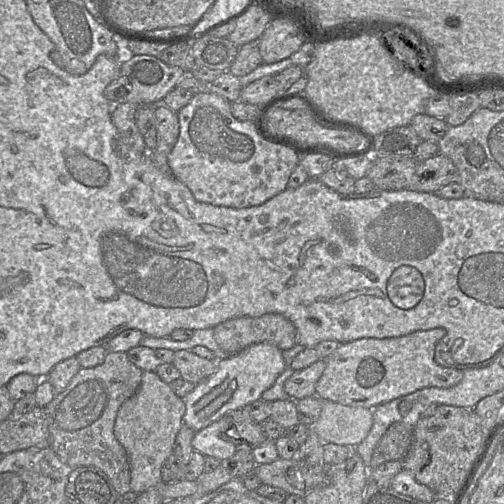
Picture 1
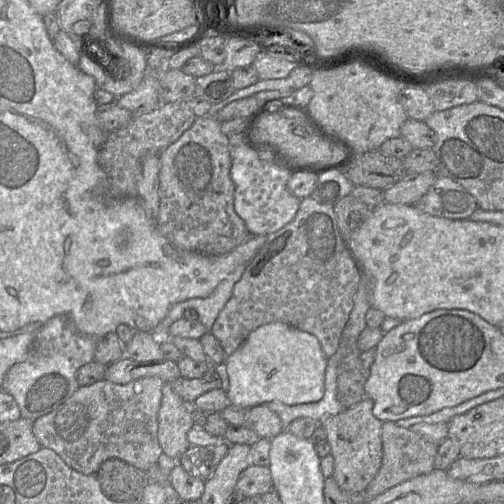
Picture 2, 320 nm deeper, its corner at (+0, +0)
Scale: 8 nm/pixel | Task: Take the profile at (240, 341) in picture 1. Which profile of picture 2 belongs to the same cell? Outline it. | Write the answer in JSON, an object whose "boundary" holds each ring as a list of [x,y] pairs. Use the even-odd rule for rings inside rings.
{"boundary":[[[313,196],[300,200],[295,218],[267,236],[265,244],[246,266],[230,299],[212,325],[210,332],[220,342],[226,356],[234,353],[259,326],[275,321],[315,335],[327,357],[332,356],[339,347],[359,289],[361,271],[339,231],[334,205],[319,202]]]}

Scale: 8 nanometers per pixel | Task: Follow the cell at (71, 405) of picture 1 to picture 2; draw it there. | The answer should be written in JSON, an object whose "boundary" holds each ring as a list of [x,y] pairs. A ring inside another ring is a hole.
{"boundary":[[[145,377],[127,384],[101,380],[80,386],[65,402],[32,422],[32,431],[41,447],[53,450],[69,467],[85,475],[96,473],[107,459],[117,458],[149,472],[162,454],[158,441],[158,412],[165,382],[158,377]]]}

